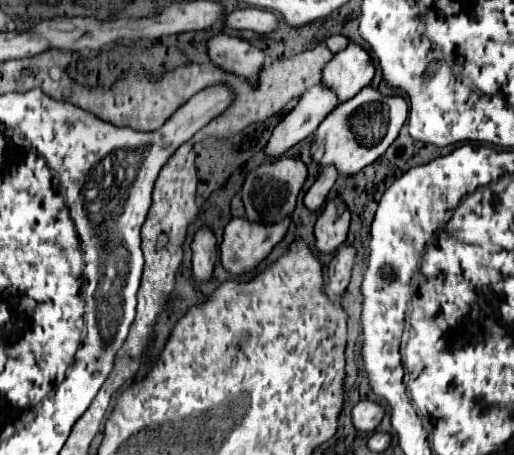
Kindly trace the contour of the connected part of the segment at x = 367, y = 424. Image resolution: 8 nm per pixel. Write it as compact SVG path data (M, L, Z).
M360 401L352 409L352 421L358 431L374 431L384 419L384 407L374 401Z

